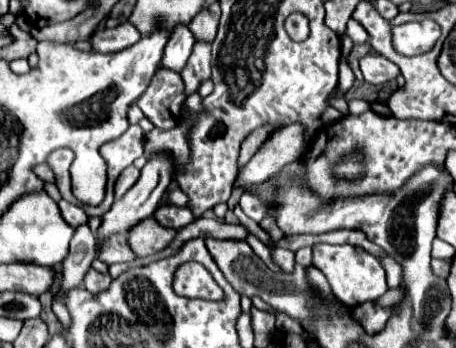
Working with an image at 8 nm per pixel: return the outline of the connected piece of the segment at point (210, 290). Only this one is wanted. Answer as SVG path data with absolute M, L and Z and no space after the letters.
M186 262L176 270L174 290L176 294L188 296L188 298L204 298L204 300L224 298L224 292L220 290L220 286L214 282L208 270L198 262Z

